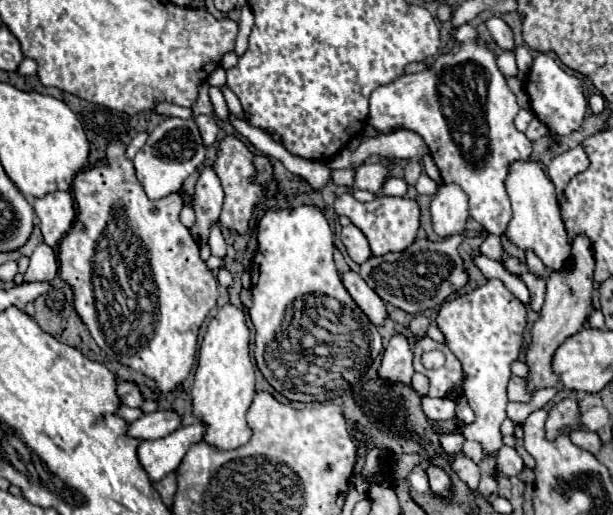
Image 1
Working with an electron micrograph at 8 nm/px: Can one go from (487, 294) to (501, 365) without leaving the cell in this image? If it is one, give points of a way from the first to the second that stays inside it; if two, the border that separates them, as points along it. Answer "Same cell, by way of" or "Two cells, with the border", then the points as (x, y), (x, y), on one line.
Same cell, by way of (492, 328), (482, 340)

